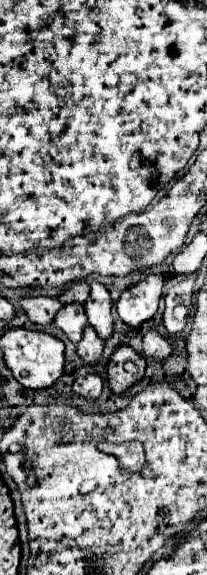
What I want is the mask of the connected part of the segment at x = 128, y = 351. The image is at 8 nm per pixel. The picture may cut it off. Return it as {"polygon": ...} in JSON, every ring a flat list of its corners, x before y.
{"polygon":[[118,345,106,363,106,379,110,389,116,395,124,393,130,385,144,377,144,369,146,361,130,345]]}

